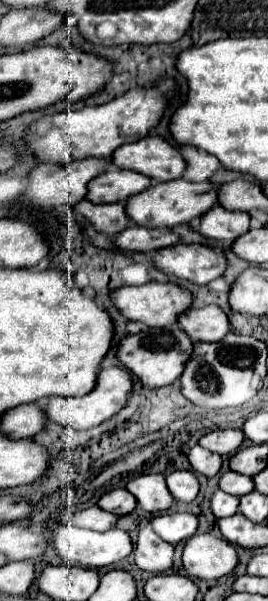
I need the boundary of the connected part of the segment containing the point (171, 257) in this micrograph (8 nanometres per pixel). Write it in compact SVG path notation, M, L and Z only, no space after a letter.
M174 243L154 251L152 263L164 275L174 275L196 285L206 285L226 271L224 255L204 245Z

